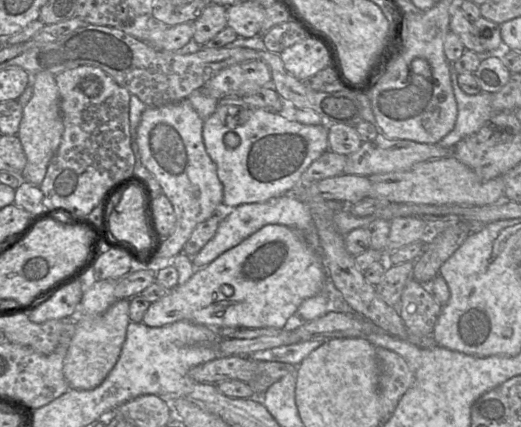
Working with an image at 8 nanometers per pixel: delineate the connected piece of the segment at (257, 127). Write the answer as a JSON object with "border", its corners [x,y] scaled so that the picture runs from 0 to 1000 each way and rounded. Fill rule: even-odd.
{"border":[[[464,253],[455,267],[455,295],[428,290],[413,262],[392,283],[388,304],[395,356],[415,384],[417,410],[428,433],[426,492],[440,492],[464,478],[507,475],[522,464],[559,454],[578,429],[587,396],[630,347],[630,300],[622,293],[587,293],[564,281],[551,262],[526,265],[505,253]],[[449,309],[461,321],[461,337],[441,347],[430,335],[430,316]]]}

